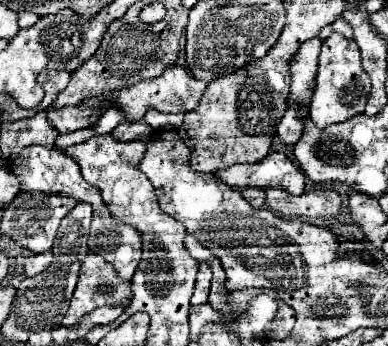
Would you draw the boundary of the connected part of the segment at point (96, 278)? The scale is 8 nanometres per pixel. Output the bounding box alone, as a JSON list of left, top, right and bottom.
[61,253,133,327]

